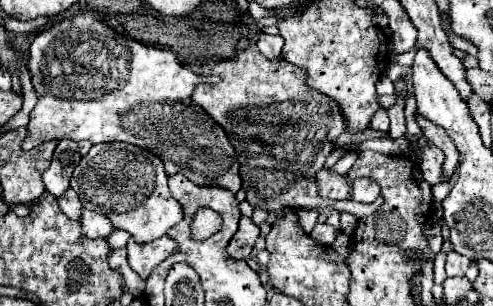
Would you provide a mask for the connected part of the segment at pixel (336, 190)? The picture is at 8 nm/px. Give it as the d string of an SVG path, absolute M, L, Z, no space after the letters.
M319 170L315 176L317 186L319 186L319 196L329 198L329 200L345 200L349 196L349 182L345 176L339 176L331 170Z

